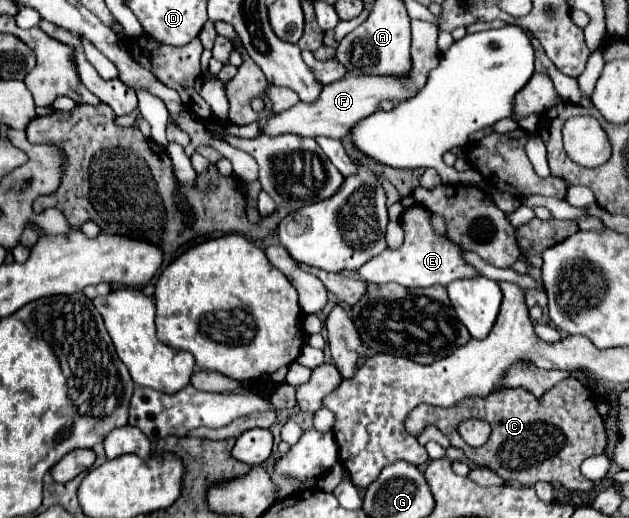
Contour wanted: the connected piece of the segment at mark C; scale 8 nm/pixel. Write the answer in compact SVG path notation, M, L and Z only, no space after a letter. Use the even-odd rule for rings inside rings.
M574 379L560 381L558 385L548 389L542 399L536 399L528 389L516 387L516 389L500 389L498 393L490 393L488 397L466 397L450 409L418 405L406 419L406 431L416 437L426 425L436 425L450 439L450 443L454 447L460 447L466 453L466 457L470 461L474 461L476 465L496 471L504 481L518 481L526 487L534 485L538 481L546 481L546 483L562 485L568 491L588 493L594 489L594 481L580 475L580 463L590 455L598 455L598 453L606 451L606 435L602 429L602 417L598 415L598 411L594 407L594 395L590 393L590 389L586 389L580 381L574 381ZM470 417L484 419L492 425L492 435L490 435L488 443L482 447L476 447L476 449L468 447L456 431L458 423L464 419L470 419Z

